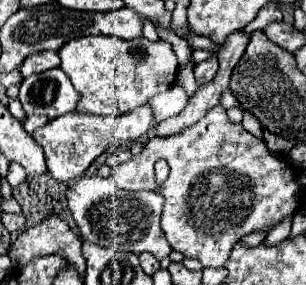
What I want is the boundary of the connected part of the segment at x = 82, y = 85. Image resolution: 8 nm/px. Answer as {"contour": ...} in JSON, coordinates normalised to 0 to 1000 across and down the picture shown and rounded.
{"contour":[[[359,123],[261,130],[209,151],[190,193],[203,214],[196,242],[222,263],[242,312],[261,326],[248,389],[307,404],[373,411],[471,368],[510,326],[556,312],[582,242],[582,207],[549,151],[497,151],[471,130],[438,144],[386,144]]]}

